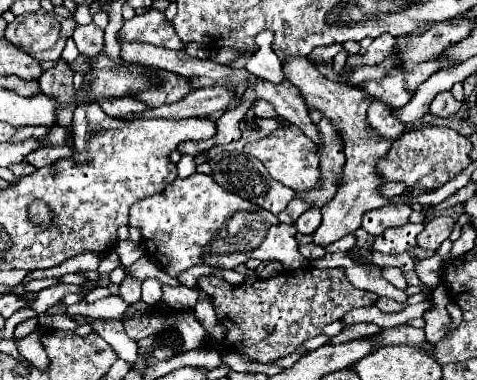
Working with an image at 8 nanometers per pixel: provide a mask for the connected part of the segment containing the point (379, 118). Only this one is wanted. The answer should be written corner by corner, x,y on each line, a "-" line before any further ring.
373,102
367,110
367,120
369,124
381,134
385,136
387,140
397,140
397,136
403,134
403,124
393,118
391,114
391,108
387,108
385,104
381,102

